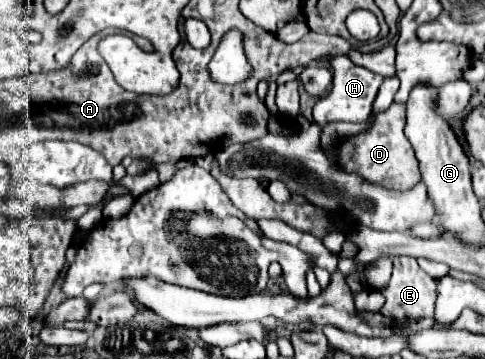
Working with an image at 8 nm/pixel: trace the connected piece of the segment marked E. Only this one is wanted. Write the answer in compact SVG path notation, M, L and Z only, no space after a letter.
M394 257L394 271L392 271L392 279L388 283L388 287L382 291L382 295L386 297L386 303L382 307L382 313L390 319L394 319L394 323L408 323L414 319L422 319L422 317L434 317L434 301L436 301L436 279L432 279L428 273L424 273L418 263L416 257Z

